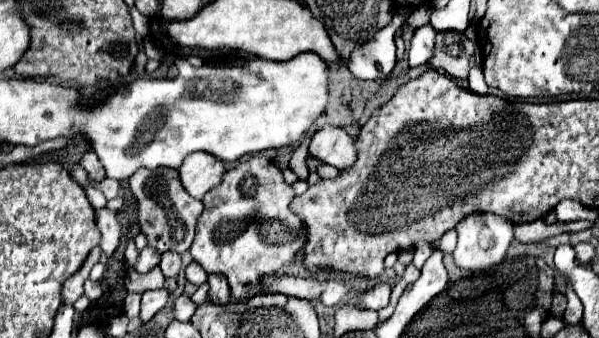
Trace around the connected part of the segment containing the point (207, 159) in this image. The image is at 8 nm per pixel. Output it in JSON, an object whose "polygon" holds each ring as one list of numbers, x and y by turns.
{"polygon":[[191,153,179,167,181,183,195,199,203,199,207,191,221,183,225,171,225,163,217,161,217,157,213,157,211,153]]}

